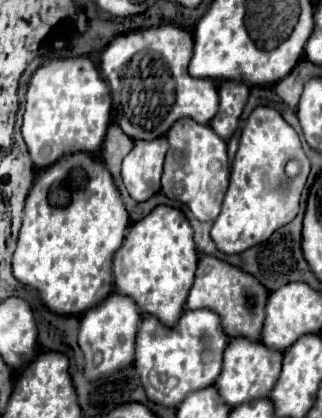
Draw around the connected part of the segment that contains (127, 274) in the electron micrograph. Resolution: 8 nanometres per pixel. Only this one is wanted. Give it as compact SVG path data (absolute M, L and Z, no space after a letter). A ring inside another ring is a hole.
M157 206L147 218L129 226L123 246L113 258L115 288L119 294L133 298L141 312L173 328L183 314L197 262L199 252L193 242L193 228L183 212L171 206Z

